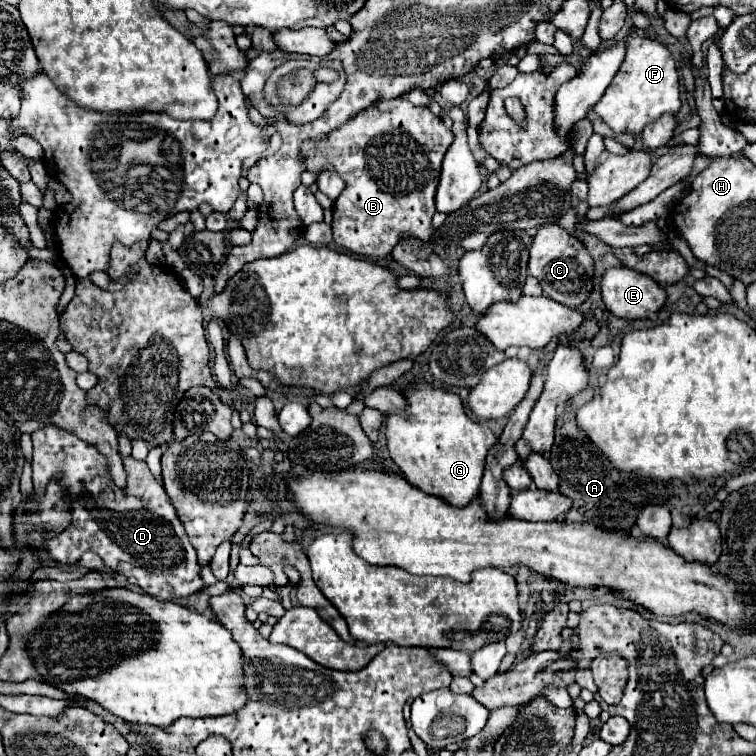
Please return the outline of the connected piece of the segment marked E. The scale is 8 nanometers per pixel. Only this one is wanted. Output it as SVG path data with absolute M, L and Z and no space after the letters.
M618 266L608 268L602 276L602 298L614 316L634 320L660 312L666 302L666 292L650 276Z

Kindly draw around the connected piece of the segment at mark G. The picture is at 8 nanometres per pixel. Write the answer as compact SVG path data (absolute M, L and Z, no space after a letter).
M420 380L404 396L408 402L406 410L386 416L390 458L412 486L444 498L452 506L470 504L478 496L484 460L496 436L486 424L468 418L458 394Z

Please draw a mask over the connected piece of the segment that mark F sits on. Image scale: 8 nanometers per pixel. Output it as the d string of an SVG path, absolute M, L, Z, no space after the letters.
M630 38L622 68L606 88L604 98L594 106L594 112L616 132L642 132L648 122L654 122L664 112L676 114L680 110L680 78L676 60L670 50L648 38Z

